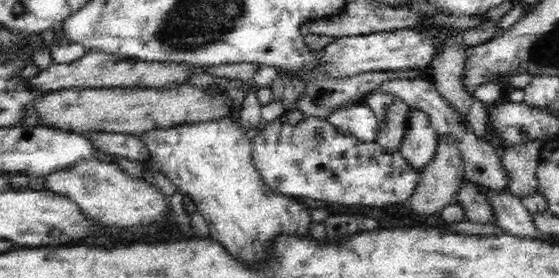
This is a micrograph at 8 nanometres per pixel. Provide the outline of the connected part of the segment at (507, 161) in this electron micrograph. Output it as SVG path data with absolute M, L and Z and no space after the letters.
M527 141L500 151L502 165L509 176L509 191L520 199L537 192L536 168L543 142Z

